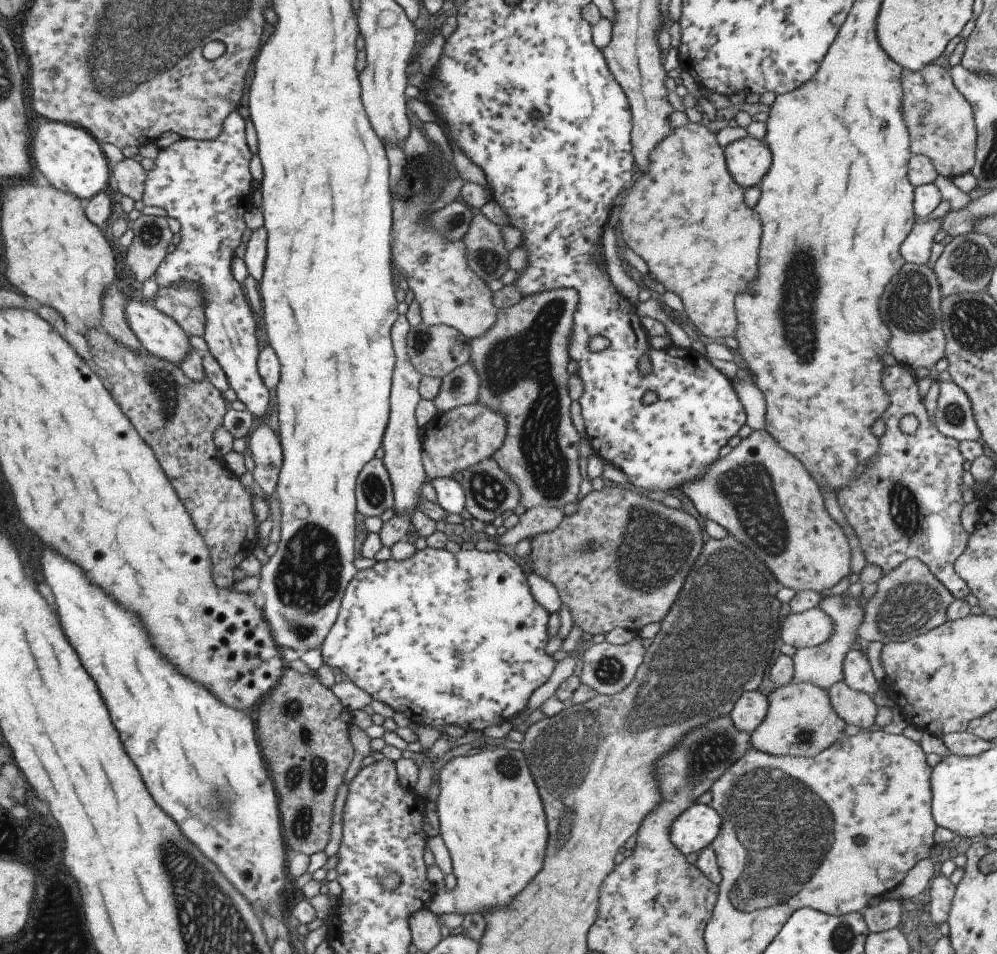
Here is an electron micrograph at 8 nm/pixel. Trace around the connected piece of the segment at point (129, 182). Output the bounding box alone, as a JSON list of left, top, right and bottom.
[110,157,146,202]

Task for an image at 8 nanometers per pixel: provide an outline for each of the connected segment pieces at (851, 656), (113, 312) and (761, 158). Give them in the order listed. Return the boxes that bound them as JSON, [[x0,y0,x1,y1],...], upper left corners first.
[[842,650,878,697],[101,280,145,353],[723,136,771,189]]

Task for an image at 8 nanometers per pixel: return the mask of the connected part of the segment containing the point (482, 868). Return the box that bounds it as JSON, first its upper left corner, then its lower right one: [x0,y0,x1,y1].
[425,747,547,915]

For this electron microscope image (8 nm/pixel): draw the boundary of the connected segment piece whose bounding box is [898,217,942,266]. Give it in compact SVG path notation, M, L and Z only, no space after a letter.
M941 217L924 221L915 220L898 250L904 262L927 266L933 236L937 234L941 226Z

